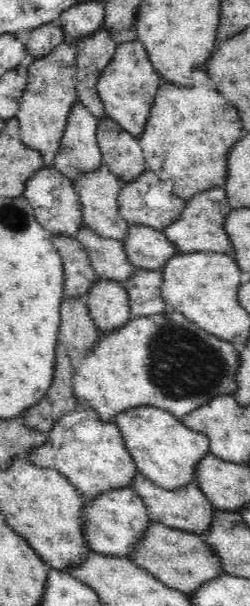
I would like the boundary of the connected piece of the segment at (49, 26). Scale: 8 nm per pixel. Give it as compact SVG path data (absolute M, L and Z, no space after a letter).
M53 22L34 27L30 34L25 48L31 59L51 55L51 51L59 47L66 39L63 28L57 27Z

